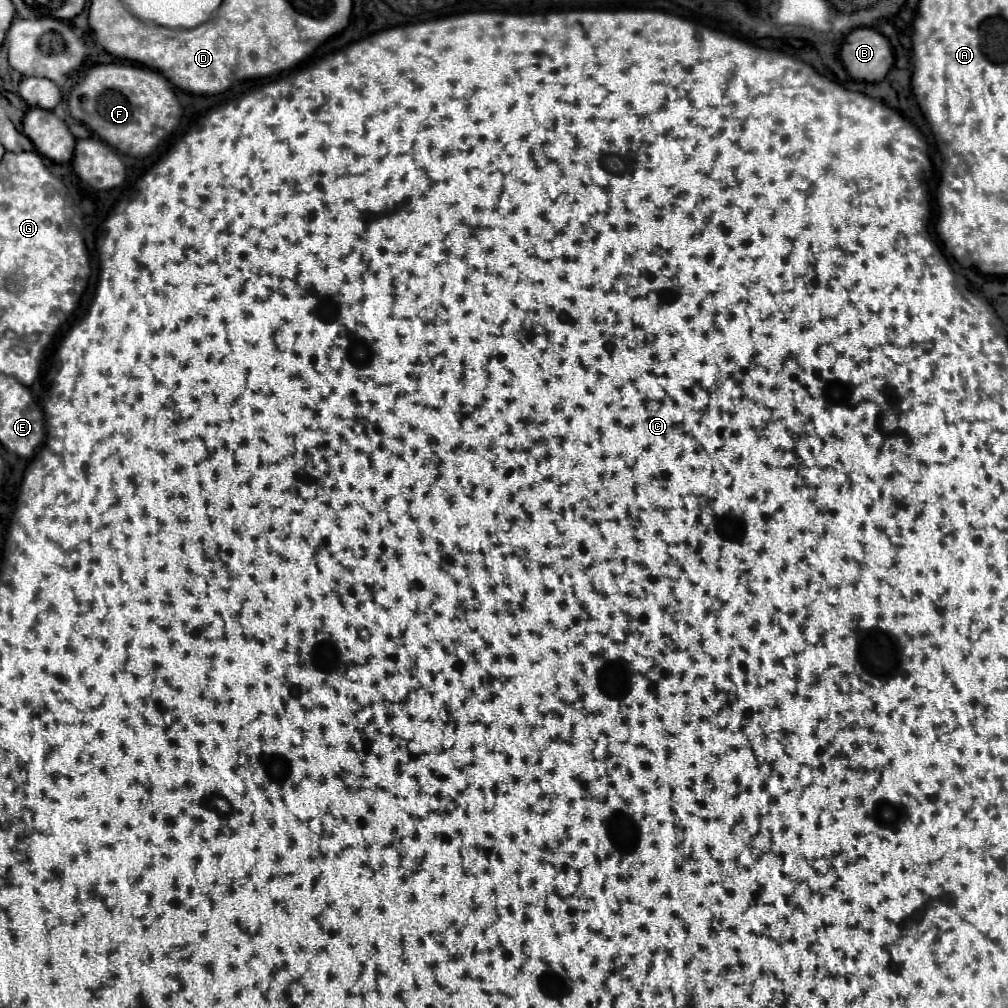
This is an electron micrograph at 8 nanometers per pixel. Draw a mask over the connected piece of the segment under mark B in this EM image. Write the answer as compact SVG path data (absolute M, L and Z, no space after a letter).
M872 28L852 30L840 58L848 74L860 82L882 82L894 64L890 42Z

